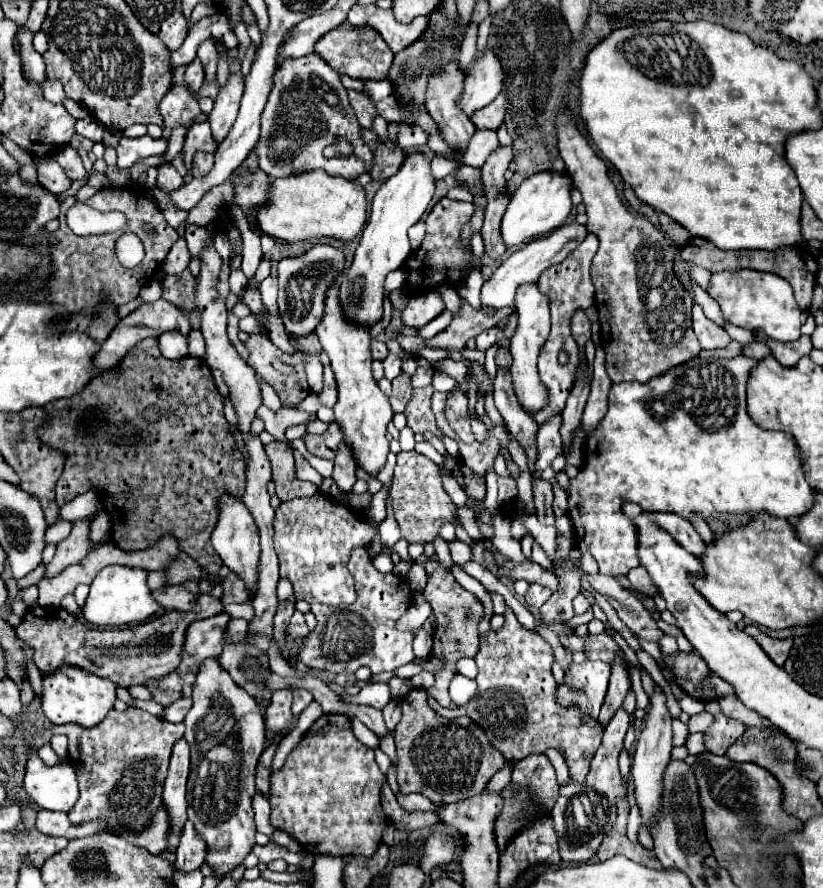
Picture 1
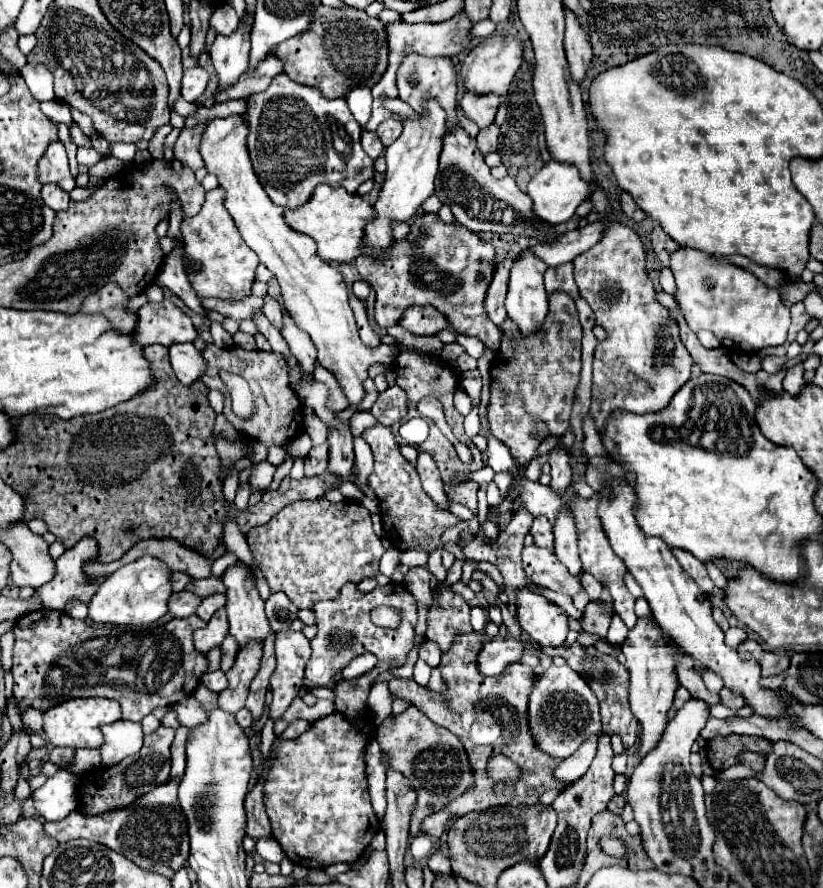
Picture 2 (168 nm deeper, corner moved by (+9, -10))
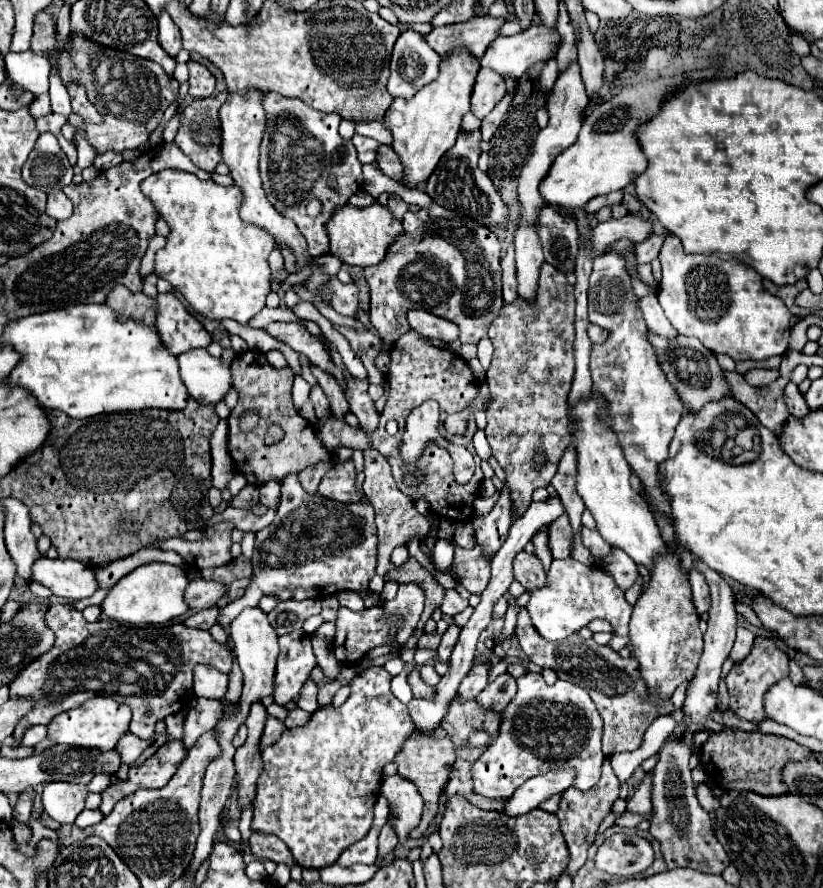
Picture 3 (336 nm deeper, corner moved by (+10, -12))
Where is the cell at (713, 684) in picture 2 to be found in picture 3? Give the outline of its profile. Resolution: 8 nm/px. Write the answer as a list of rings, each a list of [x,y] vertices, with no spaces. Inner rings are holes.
[[[738,629],[736,631],[736,641],[734,641],[734,647],[730,651],[730,657],[732,657],[734,663],[738,663],[738,661],[748,657],[748,653],[752,649],[752,641],[754,641],[752,631],[748,631],[748,629]]]

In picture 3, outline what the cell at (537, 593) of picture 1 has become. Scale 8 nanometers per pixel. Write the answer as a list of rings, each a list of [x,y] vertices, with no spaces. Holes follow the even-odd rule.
[[[554,559],[550,573],[550,585],[536,589],[530,593],[530,601],[526,605],[534,627],[548,641],[562,641],[586,627],[594,619],[606,619],[616,635],[628,635],[628,623],[632,615],[632,605],[624,597],[624,589],[620,589],[612,575],[598,565],[582,565],[576,559]]]

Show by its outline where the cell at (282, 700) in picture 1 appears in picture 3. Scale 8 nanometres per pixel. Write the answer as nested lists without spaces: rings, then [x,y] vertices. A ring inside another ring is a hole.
[[[302,629],[280,637],[280,657],[276,667],[276,687],[274,701],[286,705],[296,697],[316,667],[316,657],[312,651],[310,635]]]

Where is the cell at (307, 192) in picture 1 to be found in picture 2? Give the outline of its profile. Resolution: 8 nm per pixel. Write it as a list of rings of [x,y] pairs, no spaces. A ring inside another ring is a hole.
[[[317,185],[311,201],[303,203],[297,209],[285,209],[283,213],[285,223],[303,235],[309,235],[317,243],[317,253],[323,261],[335,261],[335,263],[349,263],[361,253],[361,239],[363,239],[363,227],[373,219],[373,207],[361,199],[359,195],[351,195],[343,191],[343,187],[329,187],[329,185]]]

